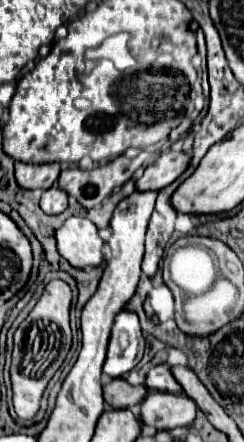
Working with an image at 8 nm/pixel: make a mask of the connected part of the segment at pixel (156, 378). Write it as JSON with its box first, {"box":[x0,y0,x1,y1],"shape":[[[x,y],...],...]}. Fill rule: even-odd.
{"box":[146,364,182,394],"shape":[[[158,364],[154,368],[150,368],[148,376],[146,376],[146,386],[152,390],[164,390],[164,392],[172,392],[172,394],[178,394],[182,388],[178,386],[176,378],[172,376],[172,370],[168,364]]]}

